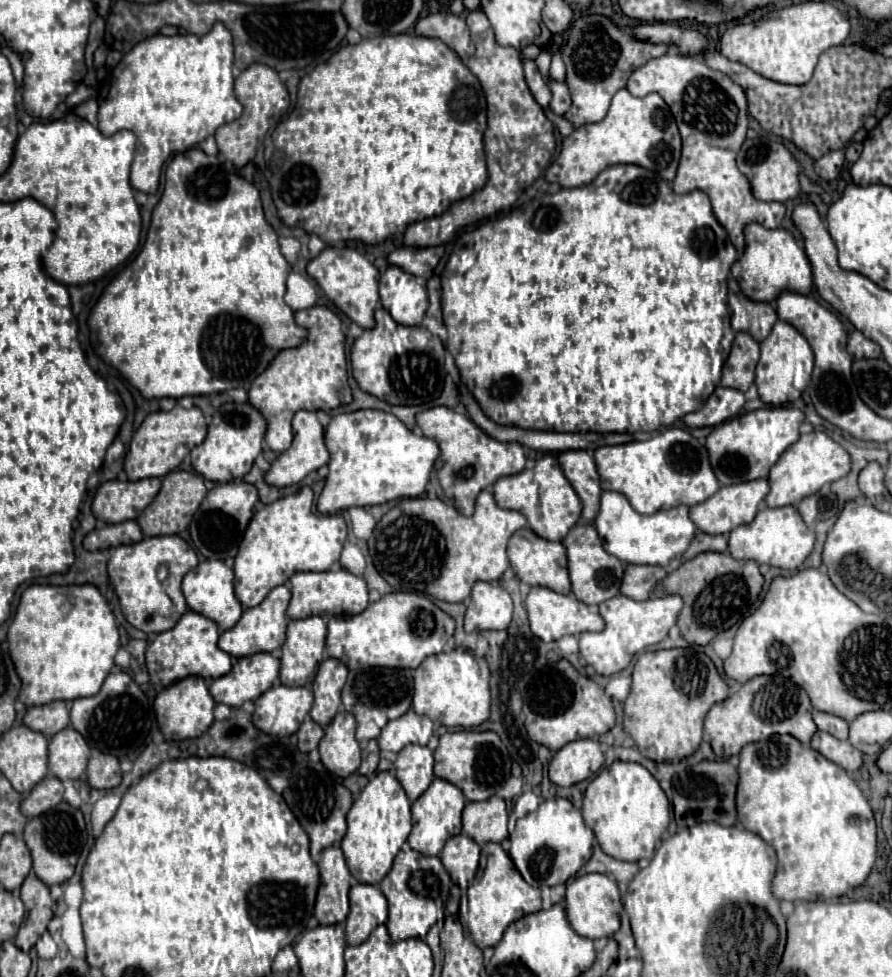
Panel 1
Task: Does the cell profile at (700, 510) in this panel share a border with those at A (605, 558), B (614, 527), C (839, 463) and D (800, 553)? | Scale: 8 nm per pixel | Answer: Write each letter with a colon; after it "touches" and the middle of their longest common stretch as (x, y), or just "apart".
A: apart
B: touches (692, 520)
C: touches (768, 491)
D: touches (747, 523)

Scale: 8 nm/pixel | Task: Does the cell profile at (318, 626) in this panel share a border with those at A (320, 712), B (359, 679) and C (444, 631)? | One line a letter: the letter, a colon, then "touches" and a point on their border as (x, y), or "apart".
A: touches (315, 672)
B: apart
C: touches (326, 634)

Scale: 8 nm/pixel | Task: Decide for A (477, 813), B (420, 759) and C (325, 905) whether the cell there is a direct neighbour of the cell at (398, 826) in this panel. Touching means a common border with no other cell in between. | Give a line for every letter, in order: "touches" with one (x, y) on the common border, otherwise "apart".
A: apart
B: touches (402, 788)
C: touches (346, 862)

